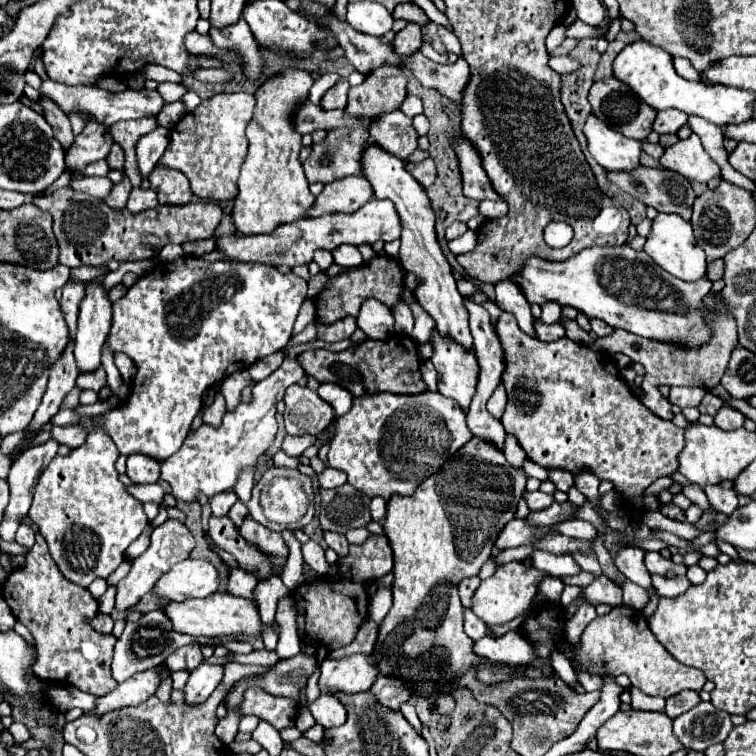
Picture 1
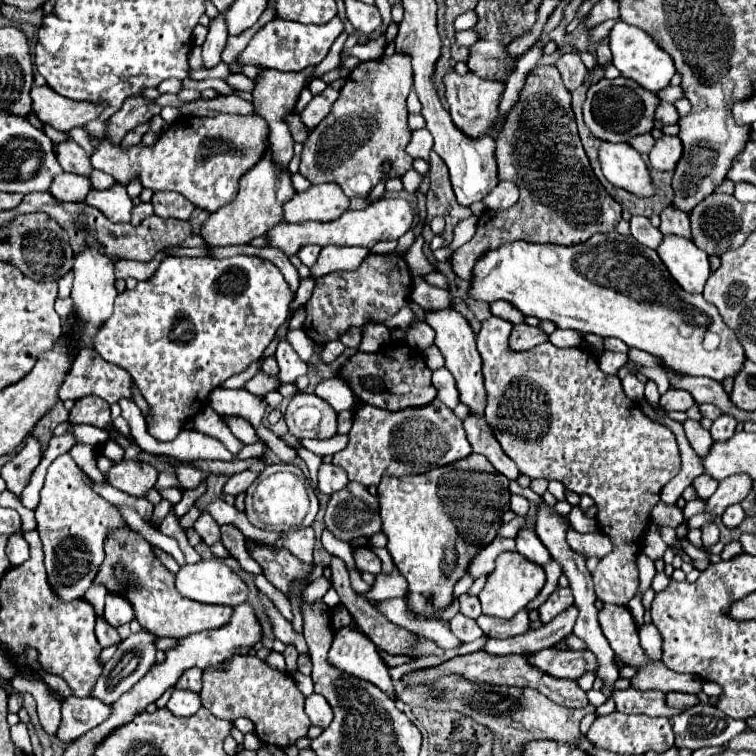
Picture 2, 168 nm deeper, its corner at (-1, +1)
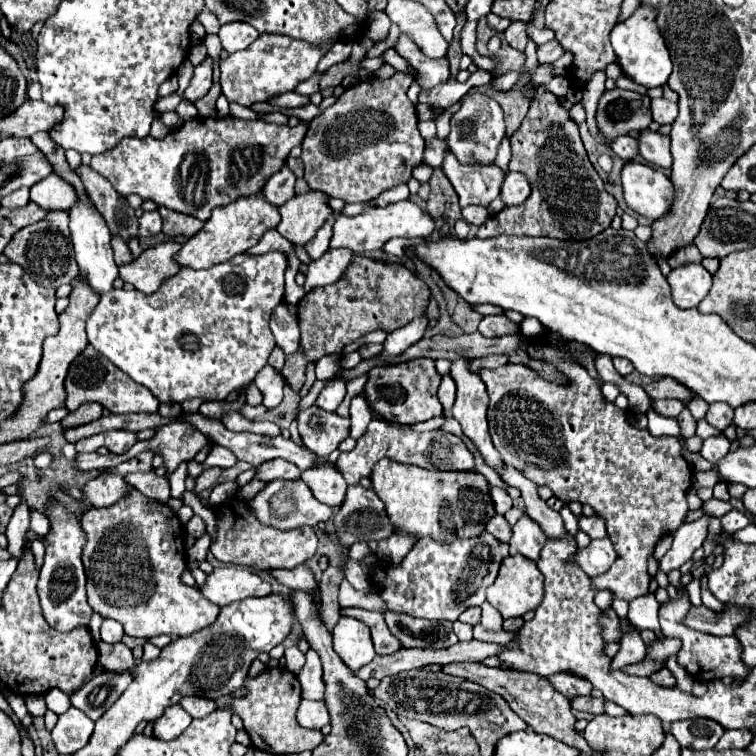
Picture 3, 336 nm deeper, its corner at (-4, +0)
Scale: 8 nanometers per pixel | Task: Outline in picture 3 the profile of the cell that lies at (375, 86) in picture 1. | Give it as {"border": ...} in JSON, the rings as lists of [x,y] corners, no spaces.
{"border":[[[400,71],[390,79],[376,75],[358,79],[332,107],[310,121],[302,143],[302,161],[304,179],[312,189],[346,203],[362,203],[412,177],[412,169],[422,163],[424,155],[424,139],[416,127],[416,109],[406,97],[412,81],[410,73]]]}

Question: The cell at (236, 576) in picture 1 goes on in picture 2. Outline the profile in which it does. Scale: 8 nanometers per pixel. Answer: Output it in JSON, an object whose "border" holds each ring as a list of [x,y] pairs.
{"border":[[[261,594],[261,602],[263,602],[263,606],[265,606],[265,610],[267,610],[267,614],[269,614],[271,622],[273,622],[273,630],[275,630],[277,640],[281,640],[283,644],[295,646],[299,654],[309,654],[305,638],[299,632],[293,630],[293,626],[279,614],[279,610],[273,606],[273,602],[267,596],[263,596],[263,594]]]}

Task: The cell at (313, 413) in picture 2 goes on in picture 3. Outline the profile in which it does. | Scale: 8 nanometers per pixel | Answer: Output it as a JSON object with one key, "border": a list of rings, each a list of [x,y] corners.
{"border":[[[318,405],[302,409],[296,417],[304,447],[318,457],[328,457],[350,435],[350,421],[338,413],[324,413]]]}

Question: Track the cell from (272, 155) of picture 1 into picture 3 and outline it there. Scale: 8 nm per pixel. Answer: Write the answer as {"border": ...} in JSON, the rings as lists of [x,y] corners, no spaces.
{"border":[[[262,191],[254,193],[254,195],[248,195],[248,197],[240,197],[240,199],[228,203],[224,207],[216,207],[212,211],[212,217],[200,229],[200,233],[196,233],[196,237],[190,237],[182,245],[180,253],[176,255],[176,261],[180,265],[186,265],[186,267],[208,269],[216,263],[232,259],[238,253],[248,251],[250,247],[254,247],[260,241],[260,237],[266,231],[276,229],[278,223],[280,223],[280,211],[278,211],[276,205],[272,205],[264,197]]]}

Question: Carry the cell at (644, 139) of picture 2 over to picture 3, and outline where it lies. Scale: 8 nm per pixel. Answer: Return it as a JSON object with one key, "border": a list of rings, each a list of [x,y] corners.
{"border":[[[624,135],[624,137],[620,137],[620,139],[614,139],[614,143],[612,143],[610,147],[612,147],[612,151],[614,151],[618,157],[622,157],[622,159],[626,159],[626,161],[630,161],[630,159],[634,159],[634,157],[638,155],[638,139],[636,139],[636,137]]]}

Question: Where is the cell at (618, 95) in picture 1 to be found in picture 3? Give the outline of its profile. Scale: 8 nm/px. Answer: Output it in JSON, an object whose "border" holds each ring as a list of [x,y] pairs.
{"border":[[[618,87],[602,93],[596,111],[596,125],[600,137],[606,143],[612,143],[622,135],[644,131],[650,123],[652,113],[648,95]]]}

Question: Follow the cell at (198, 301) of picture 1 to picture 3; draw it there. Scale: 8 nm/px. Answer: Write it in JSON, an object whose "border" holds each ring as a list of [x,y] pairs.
{"border":[[[242,253],[204,271],[180,267],[176,275],[168,277],[164,285],[150,295],[136,289],[112,289],[100,297],[98,307],[88,319],[88,341],[136,383],[148,387],[160,403],[184,403],[194,397],[208,401],[224,399],[230,391],[252,383],[276,347],[268,321],[276,305],[284,299],[286,267],[288,261],[284,253]]]}

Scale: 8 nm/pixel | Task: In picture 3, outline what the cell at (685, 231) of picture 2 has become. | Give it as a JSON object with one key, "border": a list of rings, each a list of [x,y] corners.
{"border":[[[692,243],[692,245],[686,245],[684,249],[676,249],[676,253],[672,253],[672,257],[668,259],[668,263],[670,263],[670,267],[678,267],[678,265],[682,265],[682,263],[700,263],[702,261],[702,255],[700,255],[700,251],[696,249],[696,245]]]}

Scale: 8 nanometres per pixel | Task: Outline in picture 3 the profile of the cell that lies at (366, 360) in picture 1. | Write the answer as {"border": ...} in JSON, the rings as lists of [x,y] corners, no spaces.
{"border":[[[418,357],[418,359],[410,359],[394,365],[378,365],[370,369],[368,381],[364,385],[364,397],[370,403],[370,407],[384,419],[402,425],[414,425],[420,421],[428,421],[436,415],[442,415],[442,405],[436,395],[438,385],[440,385],[440,375],[434,367],[434,361],[426,357]]]}

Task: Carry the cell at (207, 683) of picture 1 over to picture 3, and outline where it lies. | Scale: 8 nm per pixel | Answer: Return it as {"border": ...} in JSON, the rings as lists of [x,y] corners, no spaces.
{"border":[[[170,705],[164,715],[154,723],[154,735],[164,741],[176,739],[190,725],[190,721],[192,717],[184,713],[182,705]]]}

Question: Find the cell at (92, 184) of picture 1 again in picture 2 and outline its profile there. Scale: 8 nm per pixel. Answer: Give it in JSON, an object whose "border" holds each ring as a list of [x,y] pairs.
{"border":[[[63,172],[53,178],[47,192],[61,202],[83,202],[85,196],[89,194],[89,190],[91,190],[89,180],[85,180],[83,176],[77,176],[77,174]]]}

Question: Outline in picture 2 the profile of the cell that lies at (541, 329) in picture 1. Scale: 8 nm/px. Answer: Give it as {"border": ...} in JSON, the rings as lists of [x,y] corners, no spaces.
{"border":[[[517,324],[511,330],[509,348],[523,352],[523,350],[529,350],[529,348],[541,344],[541,342],[547,342],[547,340],[549,340],[549,336],[545,332],[541,332],[539,328],[533,328],[533,326],[527,326],[527,324]]]}

